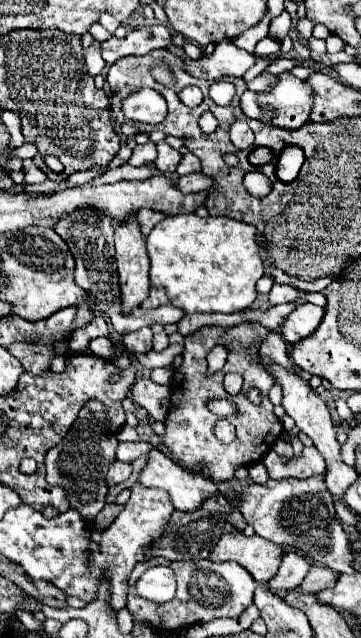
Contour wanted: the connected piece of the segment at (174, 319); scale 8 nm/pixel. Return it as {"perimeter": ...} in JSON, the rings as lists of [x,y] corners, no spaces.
{"perimeter":[[[77,209],[77,213],[67,213],[57,221],[53,227],[59,237],[69,245],[73,257],[75,257],[75,281],[87,291],[91,303],[97,311],[103,311],[117,333],[131,333],[141,327],[151,327],[153,323],[167,325],[167,323],[179,323],[185,313],[171,303],[165,303],[153,311],[145,309],[133,309],[131,313],[123,313],[121,309],[121,289],[117,281],[117,265],[113,261],[115,247],[113,247],[113,221],[105,217],[105,213],[93,213],[93,209]]]}

